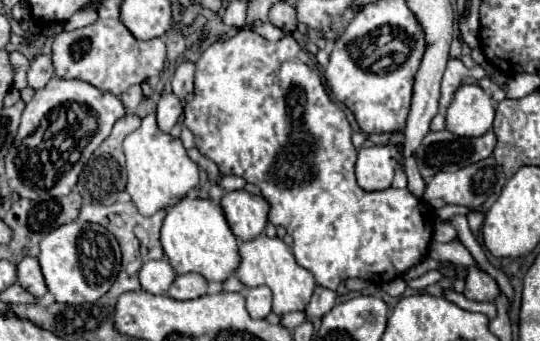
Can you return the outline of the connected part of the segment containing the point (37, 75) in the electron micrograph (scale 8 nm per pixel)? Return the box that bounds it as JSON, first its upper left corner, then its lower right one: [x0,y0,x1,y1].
[27,56,53,90]

